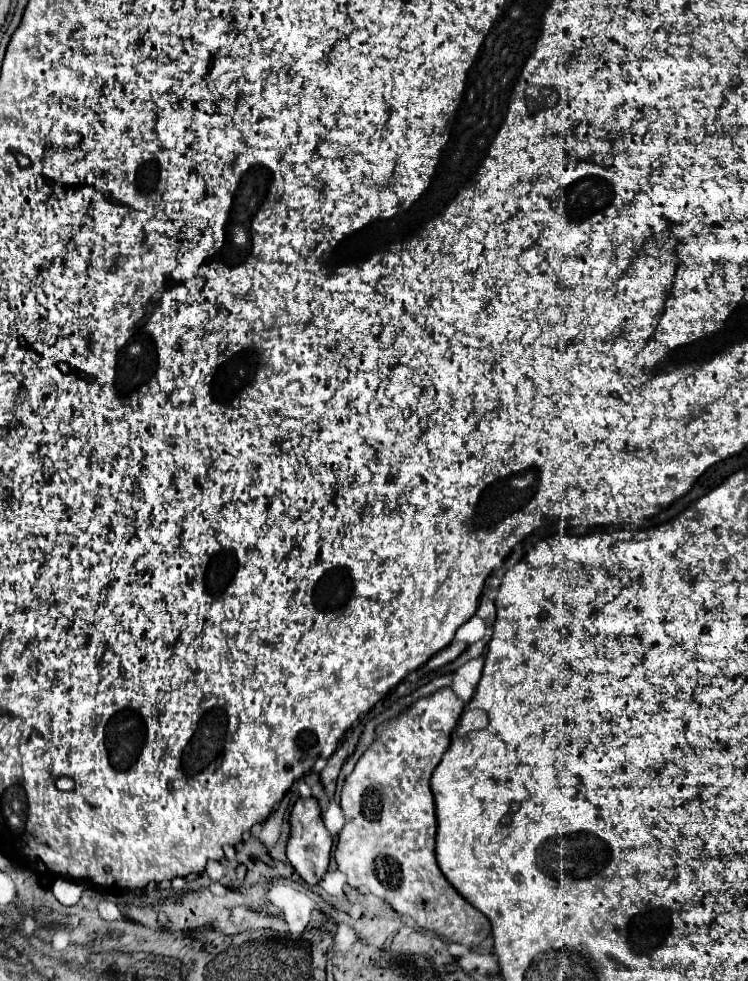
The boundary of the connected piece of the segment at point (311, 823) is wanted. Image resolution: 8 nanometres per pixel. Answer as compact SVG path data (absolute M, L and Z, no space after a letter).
M297 798L291 816L289 816L289 824L291 824L291 834L289 834L289 842L287 842L287 860L293 864L293 868L297 870L297 874L307 882L307 884L317 884L323 874L327 872L329 866L329 858L331 858L331 846L333 846L333 838L327 832L323 818L321 818L321 808L319 802L315 798Z

